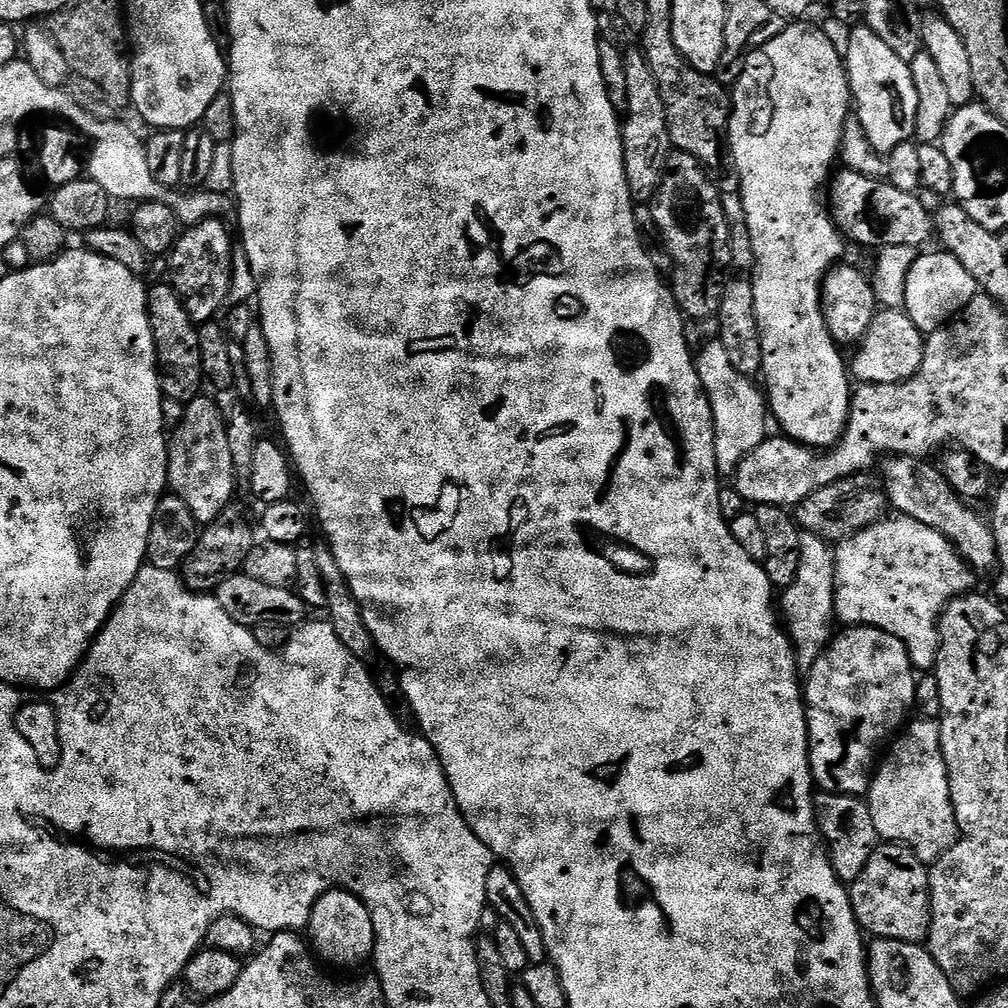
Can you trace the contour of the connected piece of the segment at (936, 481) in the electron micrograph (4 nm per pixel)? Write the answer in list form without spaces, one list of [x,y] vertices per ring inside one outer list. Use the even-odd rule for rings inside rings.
[[[895,456],[889,457],[883,464],[882,479],[884,492],[887,494],[889,505],[899,515],[914,518],[932,529],[939,530],[942,535],[951,540],[957,547],[960,556],[975,571],[992,569],[997,563],[996,539],[991,527],[971,509],[963,497],[946,482],[945,476],[937,465],[923,457]]]

